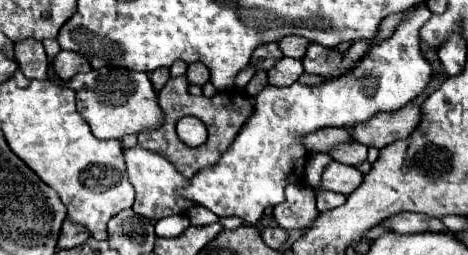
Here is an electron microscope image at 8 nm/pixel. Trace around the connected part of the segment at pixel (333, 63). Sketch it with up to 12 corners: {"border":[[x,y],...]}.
{"border":[[310,44],[302,64],[308,74],[334,80],[344,54]]}

